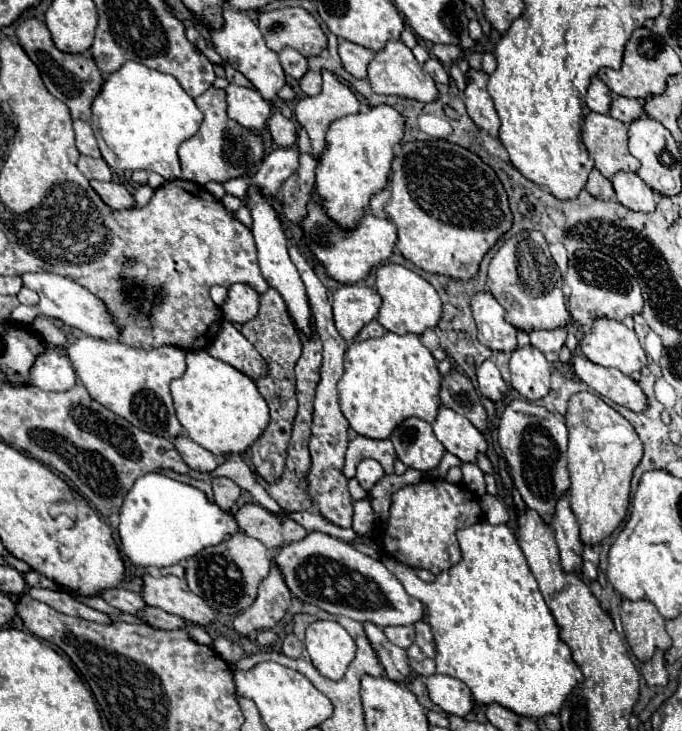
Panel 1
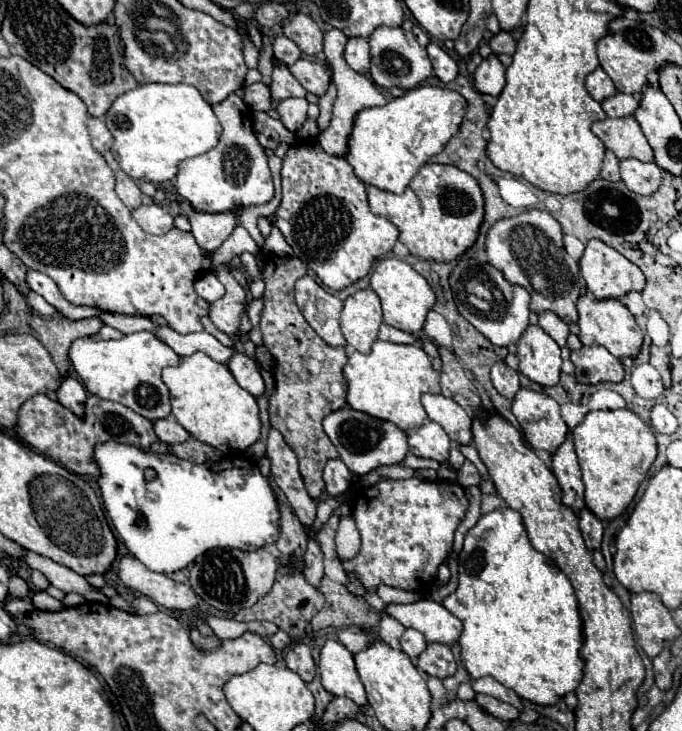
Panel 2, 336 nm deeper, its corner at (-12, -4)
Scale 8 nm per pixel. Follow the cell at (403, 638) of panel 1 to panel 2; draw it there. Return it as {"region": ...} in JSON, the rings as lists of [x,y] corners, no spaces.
{"region":[[[408,628],[408,630],[402,634],[402,638],[400,638],[400,646],[402,646],[402,650],[410,656],[410,660],[416,660],[418,654],[426,648],[426,638],[424,638],[418,630]]]}

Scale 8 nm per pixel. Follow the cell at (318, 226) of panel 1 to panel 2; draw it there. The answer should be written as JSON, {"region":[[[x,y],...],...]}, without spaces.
{"region":[[[316,140],[302,142],[302,144],[292,144],[288,154],[284,156],[282,164],[282,202],[274,216],[270,220],[276,222],[280,232],[284,234],[286,242],[292,246],[294,256],[304,260],[308,268],[316,272],[316,276],[322,280],[332,290],[342,290],[354,284],[356,280],[364,278],[372,264],[388,254],[396,240],[398,240],[398,228],[388,222],[386,218],[374,216],[368,206],[368,194],[364,182],[360,182],[352,166],[344,158],[328,156]]]}

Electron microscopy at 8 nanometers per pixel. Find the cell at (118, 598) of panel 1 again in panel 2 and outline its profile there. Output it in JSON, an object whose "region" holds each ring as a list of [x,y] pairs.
{"region":[[[26,552],[22,556],[22,560],[32,568],[32,570],[40,570],[54,588],[62,590],[62,592],[78,592],[82,594],[86,600],[92,600],[92,602],[102,602],[102,604],[108,604],[110,600],[106,598],[106,594],[100,590],[100,588],[94,588],[92,584],[88,584],[88,580],[80,574],[76,574],[74,570],[62,566],[62,564],[56,564],[54,560],[50,558],[44,558],[36,552]]]}

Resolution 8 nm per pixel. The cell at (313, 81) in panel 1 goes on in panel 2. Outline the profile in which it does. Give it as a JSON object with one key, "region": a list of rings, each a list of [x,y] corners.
{"region":[[[300,58],[296,64],[290,66],[290,72],[296,76],[296,80],[312,94],[316,96],[324,96],[324,92],[328,90],[330,84],[330,74],[326,72],[326,68],[322,64],[310,62],[306,58]]]}

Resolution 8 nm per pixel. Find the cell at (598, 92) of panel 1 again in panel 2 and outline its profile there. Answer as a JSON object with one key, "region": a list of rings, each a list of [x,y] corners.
{"region":[[[596,68],[592,74],[588,74],[586,88],[588,88],[590,96],[596,102],[602,102],[602,100],[606,100],[606,98],[610,98],[610,96],[616,94],[616,86],[612,84],[610,76],[602,68]]]}

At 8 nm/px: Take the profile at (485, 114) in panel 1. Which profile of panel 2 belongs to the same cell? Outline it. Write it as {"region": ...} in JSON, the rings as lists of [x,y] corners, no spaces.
{"region":[[[490,54],[480,62],[480,66],[474,72],[474,86],[480,94],[490,94],[494,98],[500,96],[504,90],[504,66],[496,58],[496,54]]]}

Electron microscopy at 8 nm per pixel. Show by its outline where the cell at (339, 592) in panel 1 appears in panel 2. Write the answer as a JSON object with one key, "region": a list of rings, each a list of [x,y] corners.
{"region":[[[416,600],[410,604],[388,604],[386,614],[402,626],[424,634],[428,642],[454,644],[462,632],[462,622],[434,600]]]}

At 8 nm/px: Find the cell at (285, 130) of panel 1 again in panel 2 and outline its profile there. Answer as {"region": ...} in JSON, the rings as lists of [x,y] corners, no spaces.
{"region":[[[286,98],[276,106],[276,112],[278,112],[282,124],[290,132],[298,132],[302,128],[302,124],[306,122],[308,102],[306,102],[306,98]]]}

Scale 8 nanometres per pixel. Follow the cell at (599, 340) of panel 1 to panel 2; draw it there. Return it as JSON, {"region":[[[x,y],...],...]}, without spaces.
{"region":[[[590,296],[578,298],[578,326],[580,342],[584,346],[604,346],[616,358],[636,358],[642,346],[642,332],[630,314],[630,310],[620,300],[596,300]]]}

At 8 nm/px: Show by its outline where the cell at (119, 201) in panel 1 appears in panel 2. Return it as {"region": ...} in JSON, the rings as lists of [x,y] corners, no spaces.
{"region":[[[142,204],[132,210],[132,218],[150,234],[164,234],[174,226],[174,218],[160,204]]]}

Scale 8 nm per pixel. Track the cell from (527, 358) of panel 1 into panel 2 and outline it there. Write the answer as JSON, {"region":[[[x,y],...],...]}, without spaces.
{"region":[[[528,326],[518,340],[520,372],[540,386],[556,386],[560,380],[560,346],[540,328]]]}

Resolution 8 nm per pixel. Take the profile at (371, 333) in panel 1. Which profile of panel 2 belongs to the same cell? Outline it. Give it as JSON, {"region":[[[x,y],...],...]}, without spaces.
{"region":[[[382,324],[380,326],[380,340],[386,340],[386,342],[394,342],[394,344],[416,344],[416,338],[408,332],[402,332],[390,324]]]}

